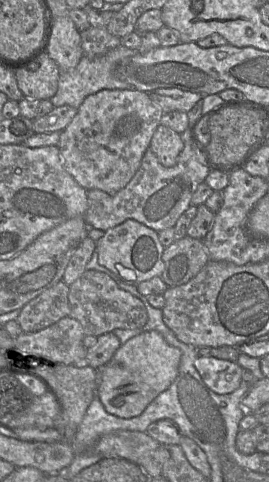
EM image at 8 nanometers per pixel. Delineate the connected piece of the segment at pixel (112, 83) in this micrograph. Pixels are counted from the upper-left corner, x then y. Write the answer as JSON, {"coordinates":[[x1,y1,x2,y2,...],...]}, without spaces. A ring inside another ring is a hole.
{"coordinates":[[120,45,100,57,83,56,75,68,60,71,57,92,50,102,54,107,78,108,87,96,101,90,133,89,113,76,113,66,137,52]]}

